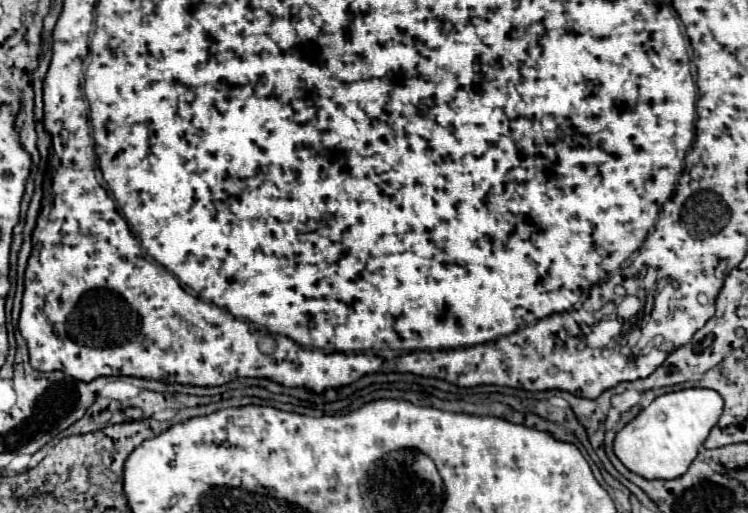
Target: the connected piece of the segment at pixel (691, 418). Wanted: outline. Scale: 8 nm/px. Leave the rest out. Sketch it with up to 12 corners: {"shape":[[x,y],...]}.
{"shape":[[714,389],[656,397],[616,433],[644,479],[682,477],[724,411]]}

